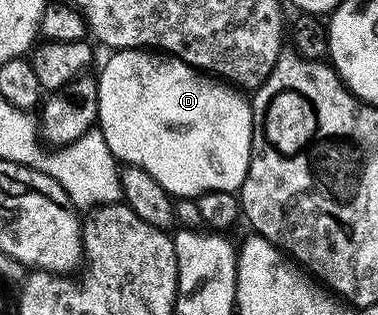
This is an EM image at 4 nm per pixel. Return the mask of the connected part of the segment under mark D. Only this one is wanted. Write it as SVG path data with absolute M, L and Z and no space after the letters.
M118 49L111 55L114 56L96 75L97 126L115 160L152 173L166 192L178 199L194 199L209 191L237 192L250 164L250 142L254 136L251 100L247 96L245 99L242 96L245 94L231 84L188 65L175 55L154 49Z

